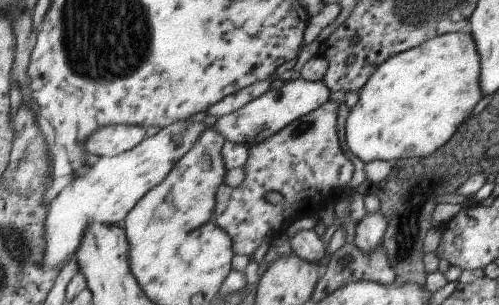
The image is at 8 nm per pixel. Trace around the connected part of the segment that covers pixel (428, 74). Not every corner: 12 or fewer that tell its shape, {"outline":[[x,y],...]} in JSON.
{"outline":[[468,32],[371,73],[344,135],[364,163],[426,157],[481,100]]}

